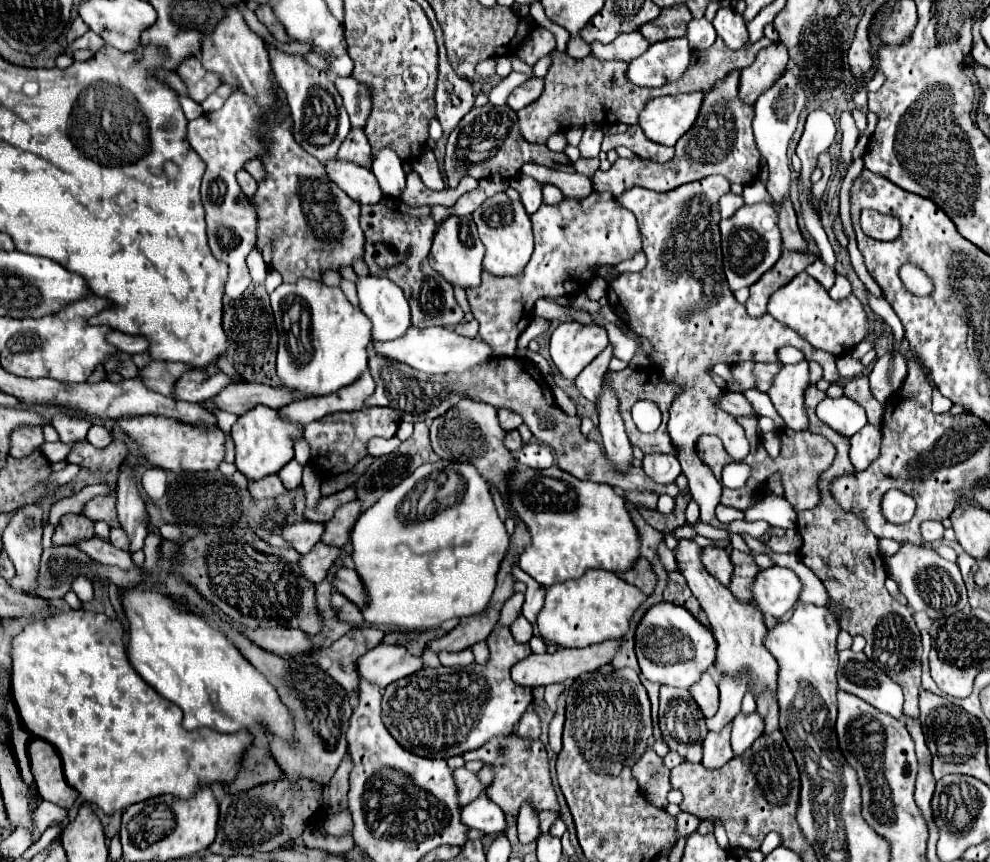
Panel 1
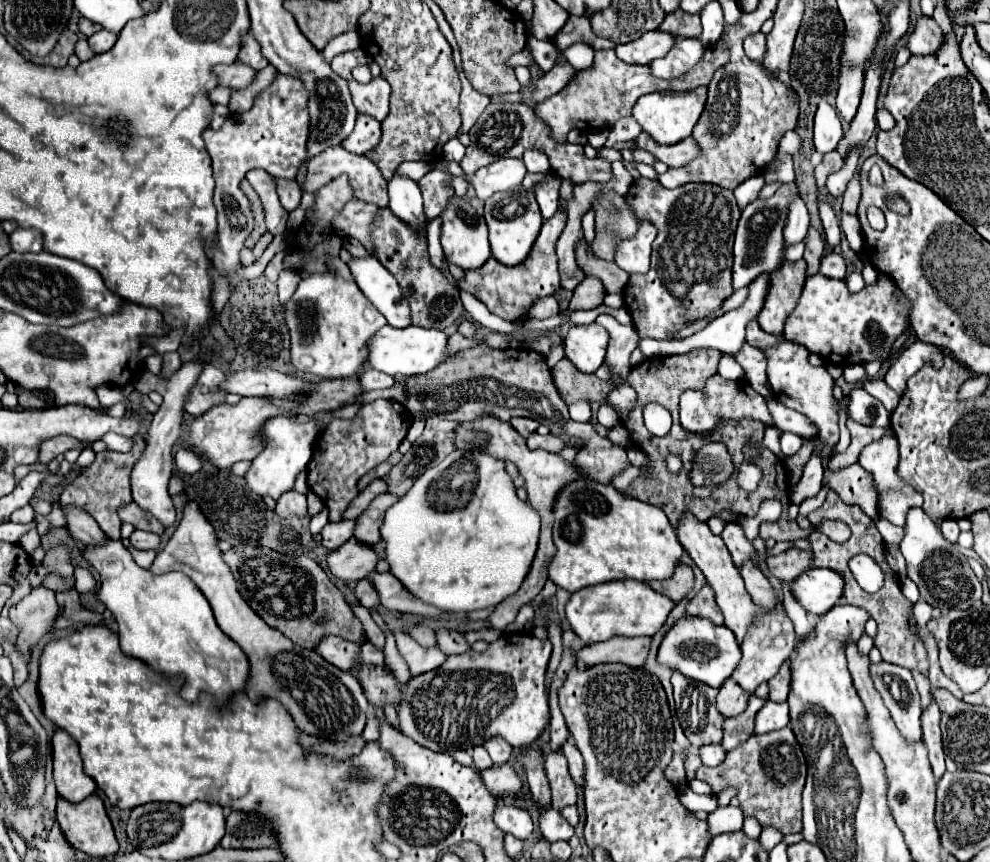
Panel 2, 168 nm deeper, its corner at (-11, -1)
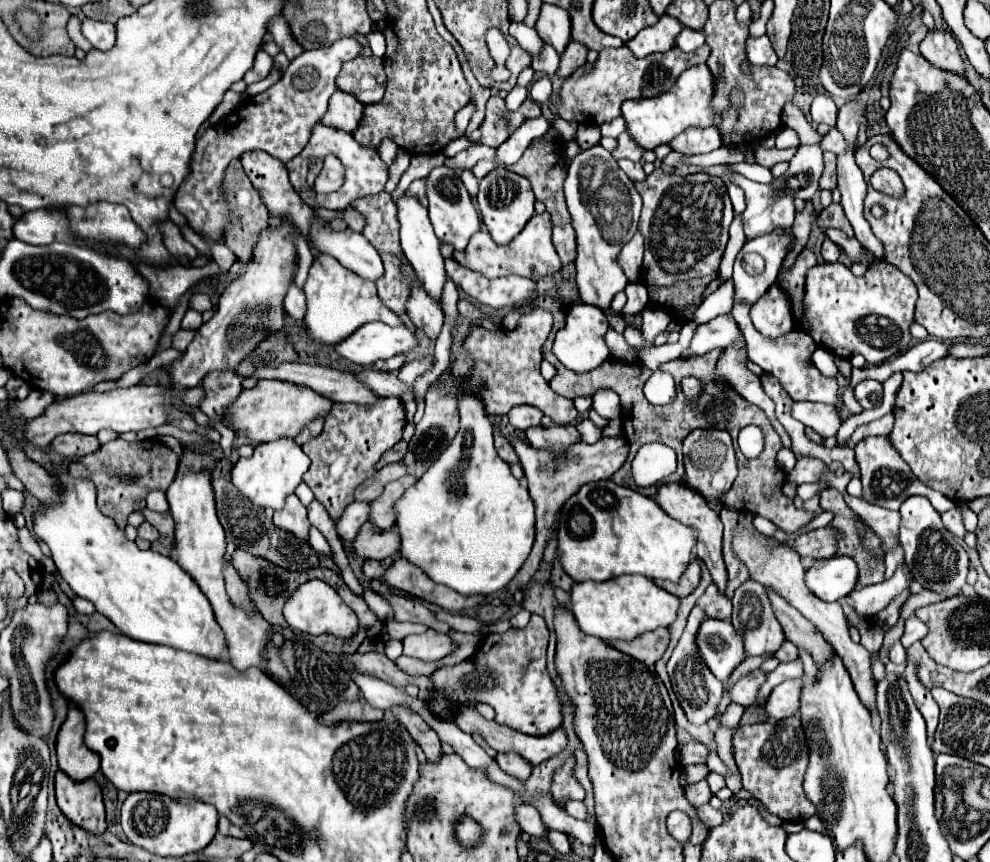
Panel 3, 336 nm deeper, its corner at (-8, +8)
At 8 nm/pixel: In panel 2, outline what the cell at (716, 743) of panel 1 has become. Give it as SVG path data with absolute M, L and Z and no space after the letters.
M752 696L746 712L742 712L742 714L738 714L734 718L726 718L724 720L724 740L722 740L722 746L726 750L736 748L740 742L748 740L754 734L754 716L762 708L762 704L766 704L766 698Z

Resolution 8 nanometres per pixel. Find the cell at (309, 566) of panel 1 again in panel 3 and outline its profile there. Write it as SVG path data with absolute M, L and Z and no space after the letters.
M365 523L357 537L353 539L353 551L363 559L363 561L369 561L369 559L385 559L385 557L391 557L399 551L399 533L395 529L389 529L389 531L377 531L377 527L373 523Z

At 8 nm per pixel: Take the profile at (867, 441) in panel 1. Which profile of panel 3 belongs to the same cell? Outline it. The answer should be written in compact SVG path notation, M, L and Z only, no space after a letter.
M867 437L857 443L855 447L855 459L861 467L861 483L863 483L863 495L869 503L881 505L885 509L897 511L899 505L911 497L911 495L923 495L927 497L935 510L940 514L949 511L955 507L951 499L947 499L941 492L929 489L927 485L919 483L919 479L911 473L907 463L901 459L901 455L895 451L893 443L887 437Z

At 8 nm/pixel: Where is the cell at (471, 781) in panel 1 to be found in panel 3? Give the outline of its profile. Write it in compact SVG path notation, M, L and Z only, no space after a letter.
M497 753L495 761L505 773L509 773L509 775L521 779L521 781L525 781L533 771L533 767L529 763L525 763L525 759L521 759L515 753Z

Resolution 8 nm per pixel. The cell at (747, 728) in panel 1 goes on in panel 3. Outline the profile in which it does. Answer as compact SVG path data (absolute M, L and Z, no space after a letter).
M791 679L791 681L783 681L771 691L765 703L765 713L769 715L769 719L785 719L799 713L801 685L803 685L801 679Z

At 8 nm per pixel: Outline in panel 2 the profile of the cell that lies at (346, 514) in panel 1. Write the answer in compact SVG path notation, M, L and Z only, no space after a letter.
M386 492L380 494L364 512L362 516L358 516L356 520L356 530L354 530L354 538L360 540L362 544L374 546L380 542L380 526L384 520L384 512L398 500L398 496Z

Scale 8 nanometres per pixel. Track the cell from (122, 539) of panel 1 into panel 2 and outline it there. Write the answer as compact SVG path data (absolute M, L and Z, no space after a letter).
M136 530L132 536L130 536L130 542L136 550L156 550L158 544L160 544L160 536L158 534L150 534L150 532L144 532L144 530Z

